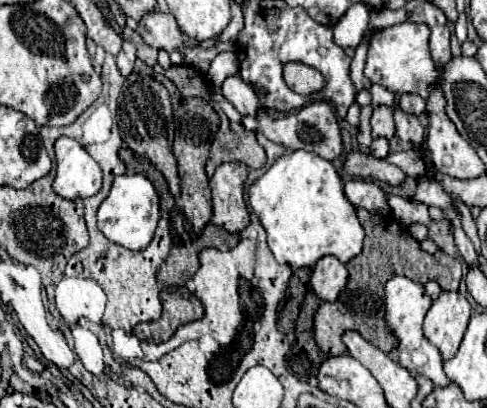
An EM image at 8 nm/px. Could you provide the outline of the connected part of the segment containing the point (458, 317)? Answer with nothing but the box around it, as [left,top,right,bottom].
[424,291,470,359]

